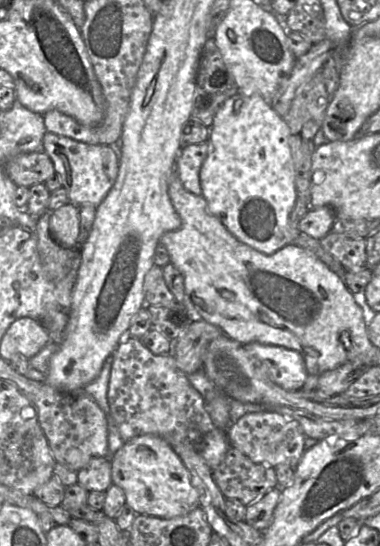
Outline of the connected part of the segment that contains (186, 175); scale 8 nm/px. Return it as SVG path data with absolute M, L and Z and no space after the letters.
M208 141L181 148L175 164L175 173L184 188L198 196L202 195L200 169L208 152Z

